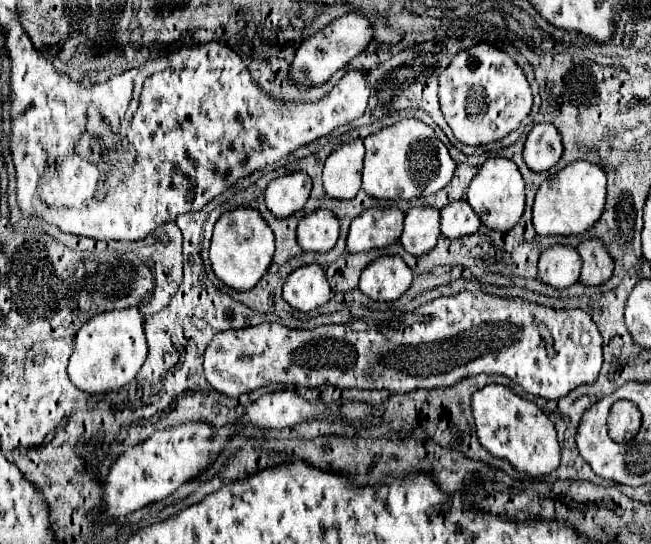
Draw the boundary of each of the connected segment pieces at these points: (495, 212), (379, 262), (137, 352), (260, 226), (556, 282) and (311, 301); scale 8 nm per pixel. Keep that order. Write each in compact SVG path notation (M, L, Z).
M489 158L479 168L477 176L471 180L467 188L467 202L471 204L471 208L487 228L499 232L511 230L523 216L525 208L525 184L517 164L507 158Z
M379 256L373 260L359 280L359 290L373 300L393 302L411 286L413 272L401 256Z
M139 308L101 312L87 320L75 338L75 350L69 358L71 382L87 394L115 392L129 384L147 358L147 344L143 332L143 320Z
M235 208L219 216L213 228L209 260L215 276L229 288L245 292L251 290L267 272L275 252L275 236L269 224L255 212L255 208Z
M551 246L539 258L539 278L555 288L569 288L579 280L581 260L571 246Z
M307 264L293 270L283 286L283 300L301 312L311 312L331 298L325 270L319 264Z

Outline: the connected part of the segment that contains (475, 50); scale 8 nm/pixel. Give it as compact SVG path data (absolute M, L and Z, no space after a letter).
M479 42L471 48L465 48L457 56L453 56L451 64L439 76L439 102L445 122L451 126L455 138L469 146L481 146L495 140L501 140L509 132L517 130L519 124L531 114L533 108L533 92L525 78L523 68L503 50L493 44Z

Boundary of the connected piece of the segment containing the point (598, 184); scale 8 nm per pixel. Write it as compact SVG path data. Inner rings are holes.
M573 162L567 168L563 168L557 176L547 178L533 202L533 226L535 232L545 236L545 234L581 234L589 230L601 216L603 206L605 206L605 172L601 166L591 164L591 162Z

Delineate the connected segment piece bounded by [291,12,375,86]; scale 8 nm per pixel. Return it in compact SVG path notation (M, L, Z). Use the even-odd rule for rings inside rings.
M349 12L333 20L329 26L325 26L325 30L313 34L299 46L293 66L291 66L291 78L297 84L307 84L307 82L313 82L311 86L323 84L339 68L343 68L351 58L359 56L367 48L367 42L373 40L373 36L375 36L375 26L371 24L369 14L365 12Z

